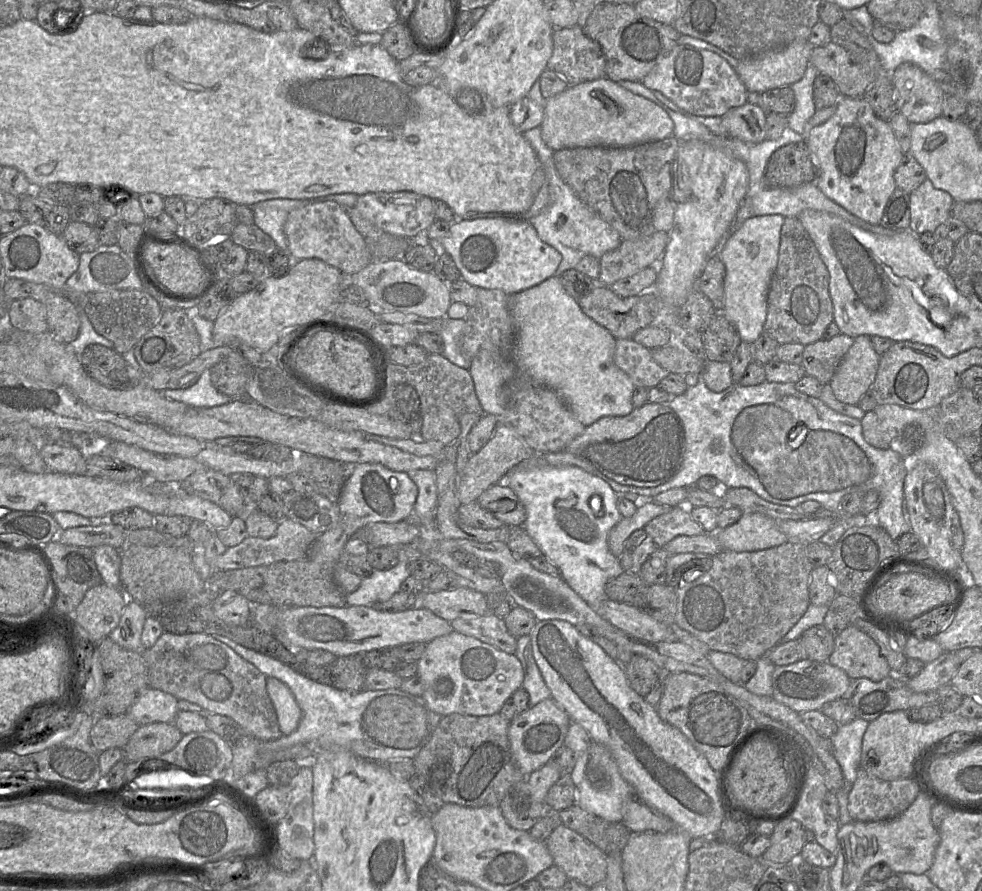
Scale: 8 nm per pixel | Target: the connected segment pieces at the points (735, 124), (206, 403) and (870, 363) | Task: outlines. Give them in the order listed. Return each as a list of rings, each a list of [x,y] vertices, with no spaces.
[[[745,103],[721,117],[728,136],[745,142],[766,140],[766,112],[758,105]]]
[[[205,370],[199,380],[189,388],[166,389],[162,393],[167,399],[184,403],[191,408],[211,408],[232,400],[213,386],[209,370]]]
[[[861,335],[854,338],[829,382],[836,399],[844,404],[857,405],[871,389],[879,358],[872,347],[871,337]]]

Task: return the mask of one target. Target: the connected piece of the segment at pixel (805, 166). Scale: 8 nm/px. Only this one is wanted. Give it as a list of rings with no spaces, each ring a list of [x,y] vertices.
[[[805,142],[778,148],[770,157],[763,175],[769,189],[791,189],[815,180],[815,168]]]

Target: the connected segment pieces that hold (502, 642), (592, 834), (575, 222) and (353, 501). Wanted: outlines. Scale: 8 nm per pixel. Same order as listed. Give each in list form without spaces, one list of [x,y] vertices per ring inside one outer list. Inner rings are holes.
[[[491,614],[462,616],[450,622],[454,631],[472,636],[498,650],[514,654],[516,637],[505,626],[504,620]]]
[[[576,803],[557,813],[559,824],[577,832],[606,856],[621,853],[630,831],[620,822],[610,822],[582,809]]]
[[[541,126],[532,128],[523,134],[525,139],[535,150],[536,155],[546,172],[550,203],[548,207],[538,215],[529,220],[520,220],[528,221],[535,228],[539,238],[561,254],[561,262],[553,276],[560,277],[564,271],[574,269],[585,255],[594,256],[595,258],[600,259],[605,253],[619,247],[622,239],[618,231],[590,209],[559,175],[554,162],[555,151],[550,149],[543,141]],[[558,224],[560,225],[561,230],[571,230],[579,236],[579,248],[577,250],[568,248],[559,241]]]
[[[378,463],[353,466],[337,500],[339,519],[332,528],[316,537],[307,558],[335,569],[351,537],[357,536],[357,532],[372,523],[405,521],[414,513],[417,496],[417,486],[406,472],[394,471]]]

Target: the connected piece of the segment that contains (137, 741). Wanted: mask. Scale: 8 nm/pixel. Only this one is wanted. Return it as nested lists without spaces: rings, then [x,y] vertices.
[[[174,723],[140,725],[122,748],[123,760],[127,764],[143,758],[157,758],[171,751],[182,737]]]

